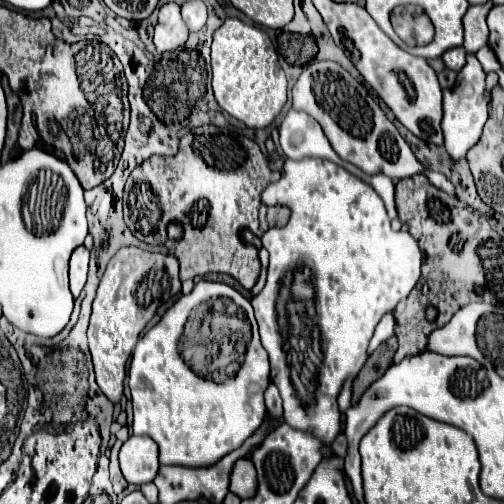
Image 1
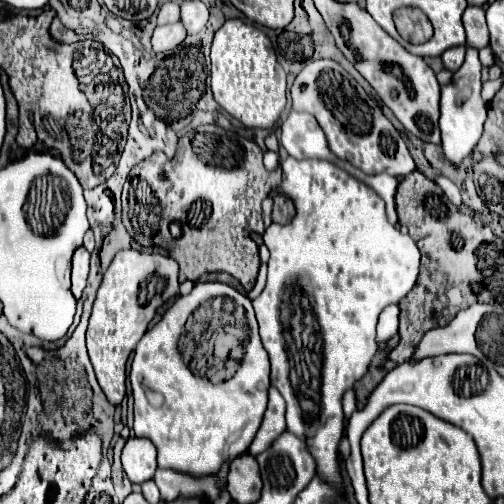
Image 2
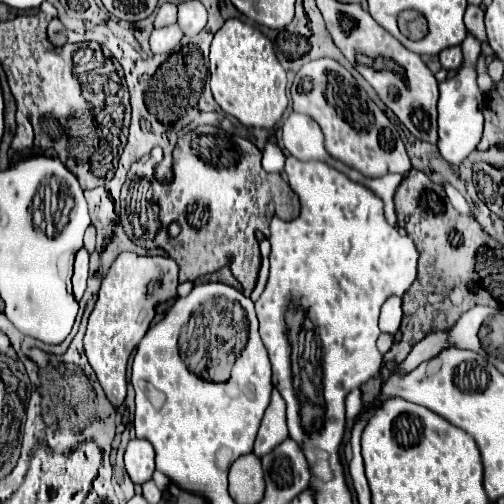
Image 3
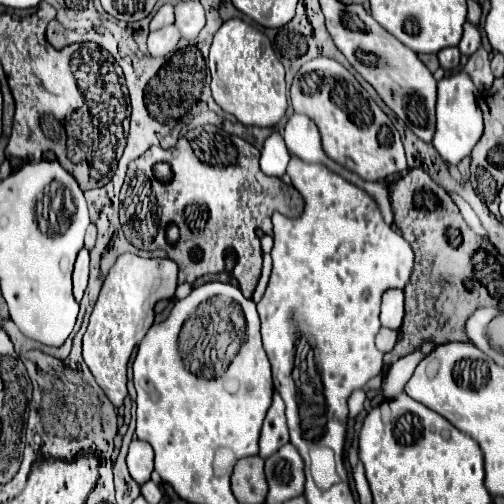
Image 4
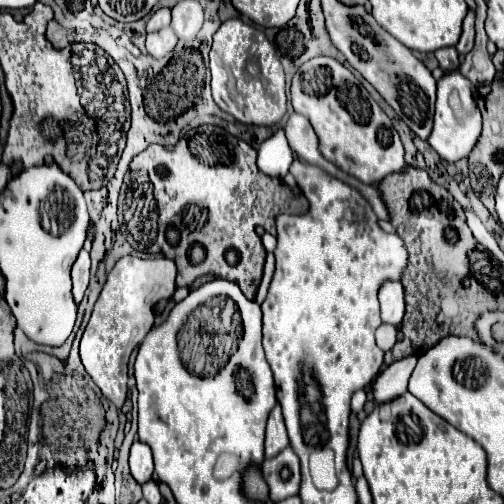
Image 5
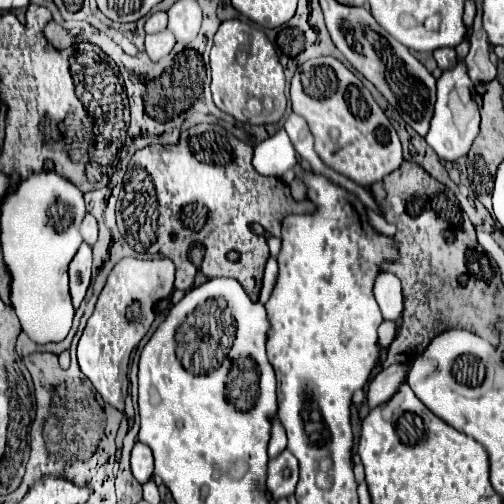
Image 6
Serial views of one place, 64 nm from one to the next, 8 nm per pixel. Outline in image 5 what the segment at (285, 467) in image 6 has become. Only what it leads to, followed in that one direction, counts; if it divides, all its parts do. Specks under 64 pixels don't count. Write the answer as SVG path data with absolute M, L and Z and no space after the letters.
M286 446L278 456L264 460L262 472L270 486L272 502L280 502L284 498L298 494L298 490L300 490L300 460L290 446Z

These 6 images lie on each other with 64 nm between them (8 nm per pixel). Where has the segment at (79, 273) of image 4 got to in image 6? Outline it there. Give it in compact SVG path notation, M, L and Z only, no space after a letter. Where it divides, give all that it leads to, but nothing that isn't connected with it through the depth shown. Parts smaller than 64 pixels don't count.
M82 244L70 264L70 294L74 308L80 306L90 286L90 268L92 268L92 248L88 244Z

